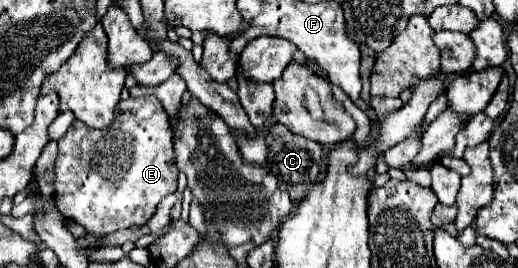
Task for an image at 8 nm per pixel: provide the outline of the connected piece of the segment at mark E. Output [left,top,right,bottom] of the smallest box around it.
[53,98,177,236]

